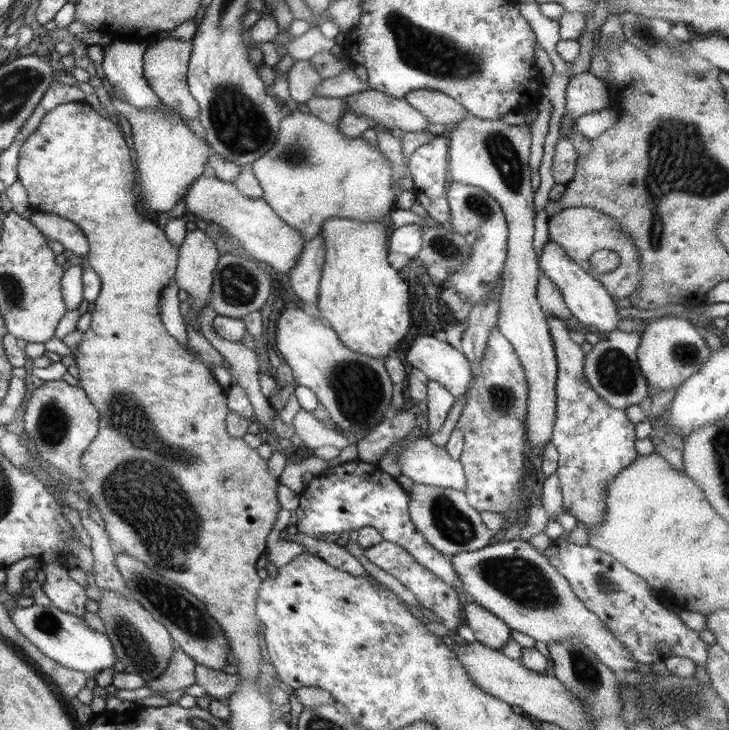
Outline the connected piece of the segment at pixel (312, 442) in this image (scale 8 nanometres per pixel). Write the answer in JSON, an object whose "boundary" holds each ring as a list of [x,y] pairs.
{"boundary":[[[300,409],[292,416],[290,423],[293,424],[295,429],[295,436],[307,446],[307,448],[315,449],[321,446],[333,446],[341,450],[348,445],[345,436],[338,430],[328,430],[317,420],[311,412]]]}

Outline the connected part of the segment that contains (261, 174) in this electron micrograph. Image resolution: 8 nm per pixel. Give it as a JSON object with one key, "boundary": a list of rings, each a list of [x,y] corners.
{"boundary":[[[295,110],[283,117],[275,143],[263,156],[253,160],[249,168],[263,191],[261,198],[283,222],[299,231],[303,242],[317,235],[322,222],[329,218],[376,222],[395,207],[390,164],[377,145],[367,143],[362,137],[347,137],[336,125],[324,123],[311,113]]]}

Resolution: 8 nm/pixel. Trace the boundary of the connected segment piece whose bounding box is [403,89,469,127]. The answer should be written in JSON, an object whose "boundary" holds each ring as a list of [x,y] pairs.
{"boundary":[[[413,90],[407,92],[403,99],[419,111],[428,124],[444,124],[450,127],[469,115],[461,104],[436,90]]]}

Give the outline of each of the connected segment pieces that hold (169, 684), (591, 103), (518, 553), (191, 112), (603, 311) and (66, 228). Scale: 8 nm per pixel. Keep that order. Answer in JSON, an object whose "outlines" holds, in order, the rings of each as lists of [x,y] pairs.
{"outlines":[[[[173,644],[172,655],[165,672],[155,680],[145,681],[143,686],[147,686],[153,694],[158,691],[181,690],[194,683],[194,670],[193,659],[190,659],[177,644]]],[[[584,71],[569,77],[564,92],[564,107],[575,120],[583,114],[608,108],[610,96],[606,83]]],[[[517,538],[491,543],[473,552],[459,552],[451,557],[451,565],[468,599],[495,614],[510,630],[517,630],[545,645],[578,640],[580,646],[591,650],[601,664],[619,676],[635,666],[631,653],[614,638],[599,617],[585,608],[567,580],[528,541]]],[[[176,38],[153,39],[142,56],[143,77],[159,101],[170,112],[183,119],[195,118],[199,106],[187,88],[187,65],[191,56],[191,39],[180,41]]],[[[547,240],[537,260],[541,274],[549,278],[559,289],[565,306],[569,312],[571,312],[572,320],[583,324],[589,331],[598,333],[601,336],[606,336],[608,332],[617,328],[617,323],[620,321],[619,315],[617,315],[618,307],[615,305],[614,299],[607,294],[607,290],[603,288],[603,285],[598,280],[595,280],[595,278],[585,272],[583,268],[575,264],[575,262],[565,254],[559,244]]],[[[33,211],[28,219],[47,241],[59,242],[65,250],[83,257],[89,252],[87,239],[77,225],[51,213]]]]}

